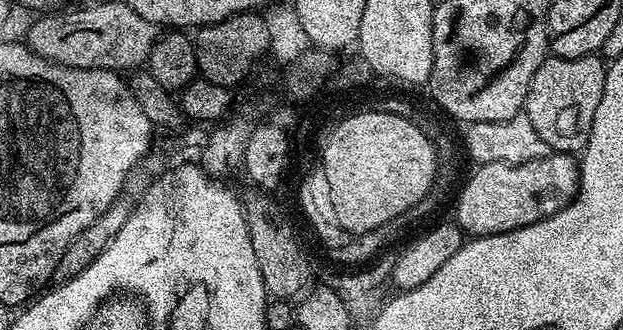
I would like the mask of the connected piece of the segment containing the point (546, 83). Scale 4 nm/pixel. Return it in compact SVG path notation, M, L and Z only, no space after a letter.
M549 54L544 57L542 66L538 66L522 112L534 130L538 130L538 138L542 138L553 153L583 153L594 126L598 102L602 102L605 71L605 61L596 54L582 58L562 58Z

